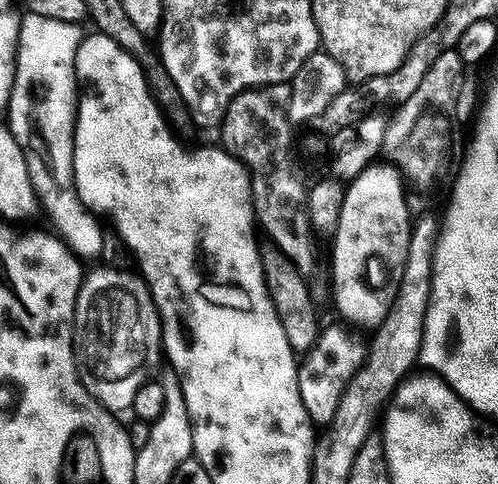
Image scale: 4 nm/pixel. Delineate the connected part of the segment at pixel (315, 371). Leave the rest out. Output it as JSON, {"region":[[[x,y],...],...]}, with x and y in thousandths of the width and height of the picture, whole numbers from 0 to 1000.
{"region":[[[667,669],[649,680],[633,717],[620,725],[600,754],[602,818],[624,862],[629,878],[665,878],[683,839],[683,826],[701,808],[703,795],[713,787],[719,771],[735,752],[735,719],[707,686]]]}

